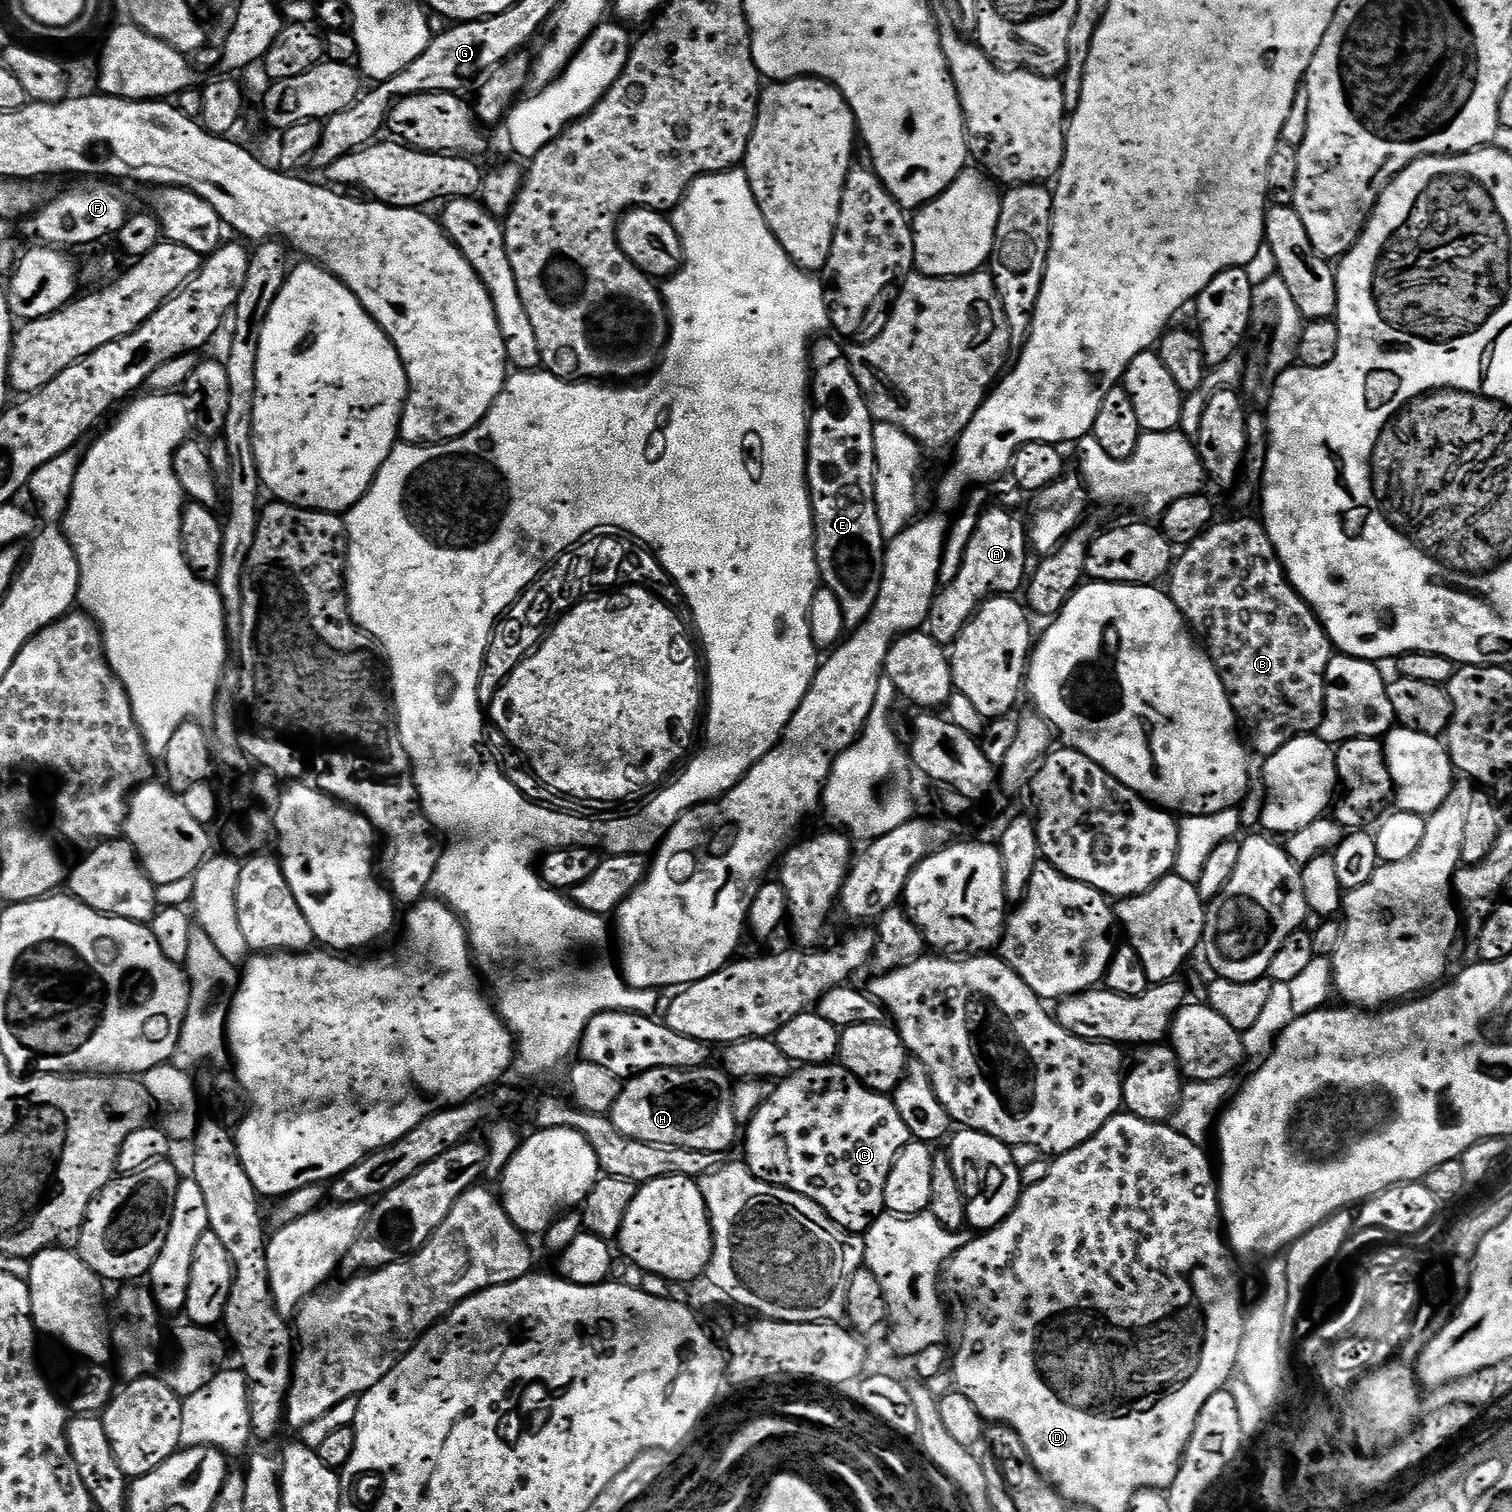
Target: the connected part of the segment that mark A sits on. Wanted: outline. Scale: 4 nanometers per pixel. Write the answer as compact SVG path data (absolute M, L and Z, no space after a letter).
M989 507L980 515L978 526L974 530L974 538L970 538L970 546L966 546L966 558L962 558L962 570L958 570L958 578L954 582L943 585L932 598L930 614L926 621L926 631L934 642L945 646L956 643L958 634L970 622L976 609L990 596L1011 596L1025 587L1026 577L1030 572L1028 564L1030 541L1026 524L1012 512L1004 508Z

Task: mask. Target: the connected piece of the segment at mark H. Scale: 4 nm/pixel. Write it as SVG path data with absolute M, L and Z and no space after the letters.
M705 1066L702 1068L655 1068L641 1072L623 1081L618 1102L614 1102L610 1118L622 1134L628 1138L638 1138L642 1142L682 1146L699 1152L727 1153L732 1143L737 1143L738 1125L734 1118L733 1077L723 1067Z

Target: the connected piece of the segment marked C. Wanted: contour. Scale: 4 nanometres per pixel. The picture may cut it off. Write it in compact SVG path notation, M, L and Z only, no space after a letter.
M839 1062L830 1064L805 1064L797 1067L795 1070L789 1071L783 1080L776 1084L774 1094L770 1094L770 1098L766 1098L766 1102L758 1110L758 1114L754 1114L754 1118L749 1120L746 1125L746 1131L743 1133L742 1144L744 1140L744 1156L748 1168L759 1180L765 1180L771 1184L777 1184L779 1188L789 1188L798 1194L802 1194L806 1198L810 1198L818 1206L822 1206L822 1210L829 1216L839 1228L844 1228L847 1232L853 1234L863 1234L867 1232L868 1227L876 1220L881 1212L885 1211L884 1199L886 1198L886 1178L890 1178L890 1170L894 1166L894 1162L907 1144L912 1143L912 1135L906 1126L906 1122L902 1122L902 1114L898 1114L896 1109L896 1101L891 1095L883 1092L875 1092L873 1088L867 1088L864 1081L858 1079L851 1070L845 1068Z

